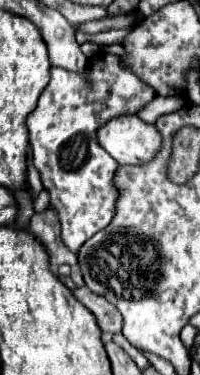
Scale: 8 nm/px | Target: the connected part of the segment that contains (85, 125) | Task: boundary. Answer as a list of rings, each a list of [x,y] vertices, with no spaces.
[[[99,53],[87,61],[85,73],[73,73],[61,67],[51,67],[51,81],[39,97],[35,111],[27,117],[27,127],[31,133],[31,149],[33,149],[33,163],[41,173],[43,187],[51,193],[51,205],[59,211],[61,221],[61,237],[63,243],[77,253],[77,249],[91,239],[97,231],[107,227],[113,219],[117,189],[113,185],[113,175],[119,163],[97,143],[97,129],[105,125],[111,117],[119,115],[137,115],[149,101],[153,101],[157,93],[141,81],[129,69],[121,57],[113,53]]]

